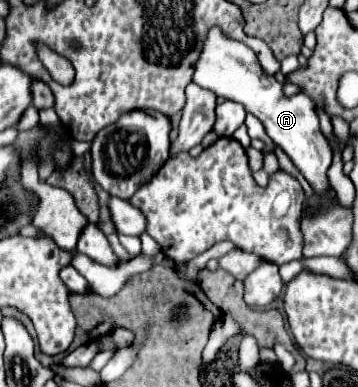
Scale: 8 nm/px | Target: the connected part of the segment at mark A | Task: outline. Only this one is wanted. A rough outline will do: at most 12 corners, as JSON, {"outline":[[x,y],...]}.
{"outline":[[212,27],[196,85],[264,125],[318,197],[332,153],[306,93],[286,97],[254,51]]}

